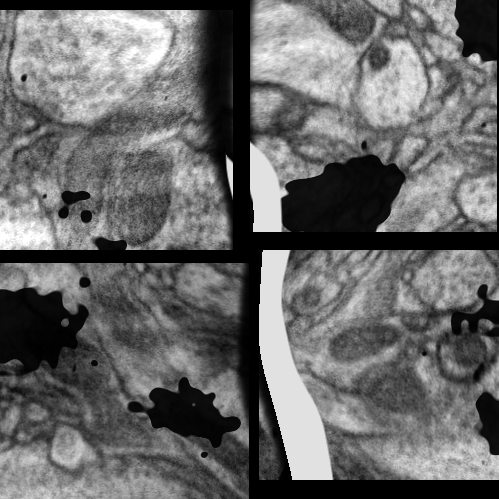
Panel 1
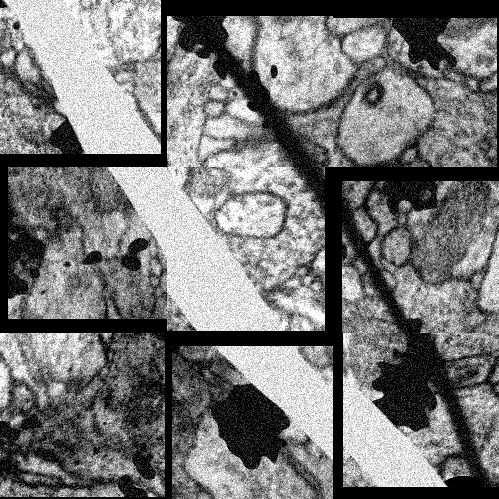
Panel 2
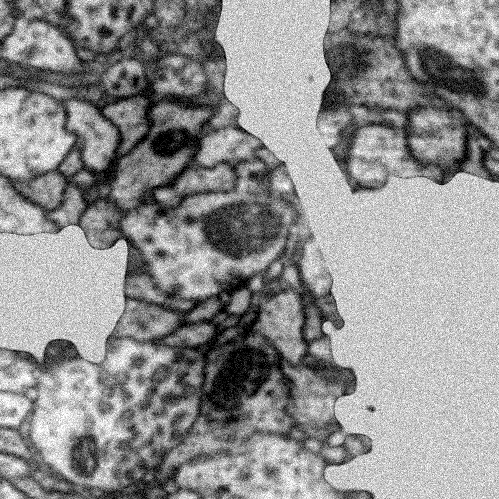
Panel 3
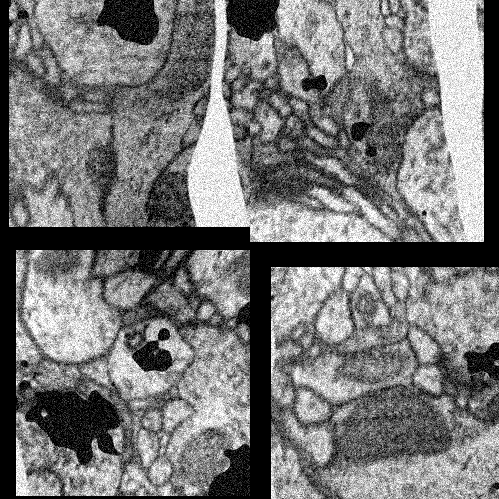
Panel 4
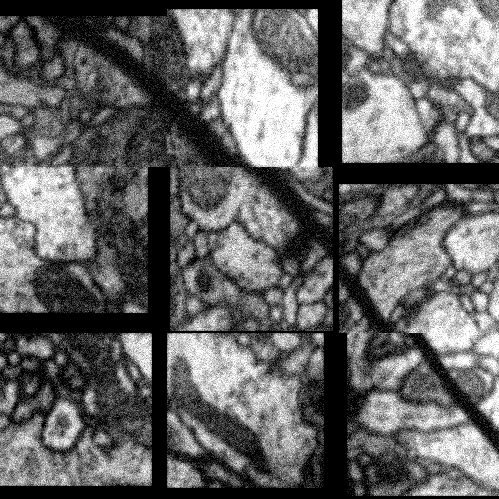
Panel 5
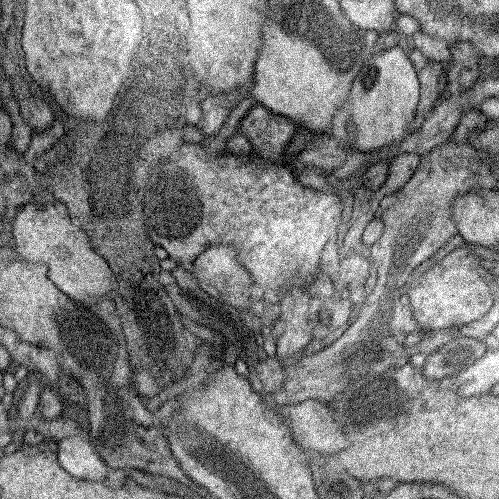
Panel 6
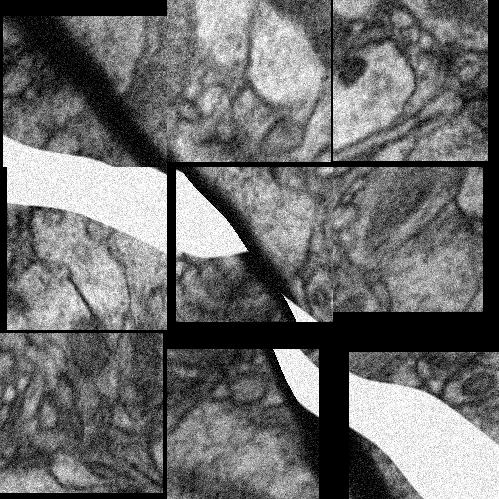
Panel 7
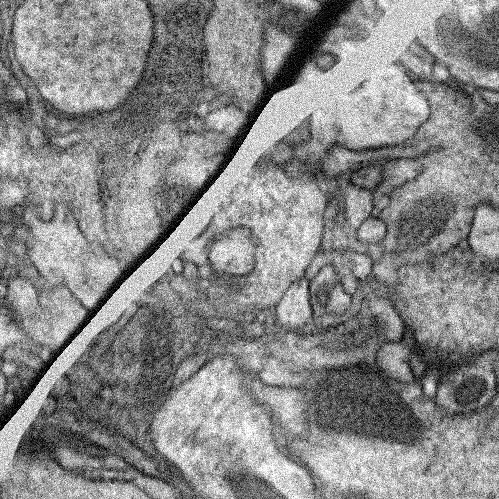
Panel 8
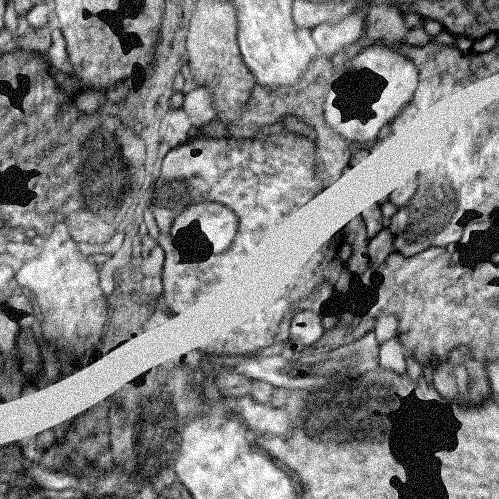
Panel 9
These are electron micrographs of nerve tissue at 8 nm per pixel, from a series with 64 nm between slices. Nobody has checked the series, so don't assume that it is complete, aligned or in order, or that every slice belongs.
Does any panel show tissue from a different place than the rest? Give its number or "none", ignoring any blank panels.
3

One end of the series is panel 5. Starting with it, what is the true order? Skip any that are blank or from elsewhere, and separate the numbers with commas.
5, 1, 6, 7, 8, 4, 2, 9

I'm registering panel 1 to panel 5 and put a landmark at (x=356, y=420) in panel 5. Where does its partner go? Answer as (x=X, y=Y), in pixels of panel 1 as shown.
(x=329, y=418)

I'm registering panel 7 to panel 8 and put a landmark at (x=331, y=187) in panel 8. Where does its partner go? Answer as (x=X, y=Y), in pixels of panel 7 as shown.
(x=323, y=189)

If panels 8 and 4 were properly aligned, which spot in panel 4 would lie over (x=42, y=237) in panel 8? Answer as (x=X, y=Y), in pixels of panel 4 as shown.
(x=32, y=211)

